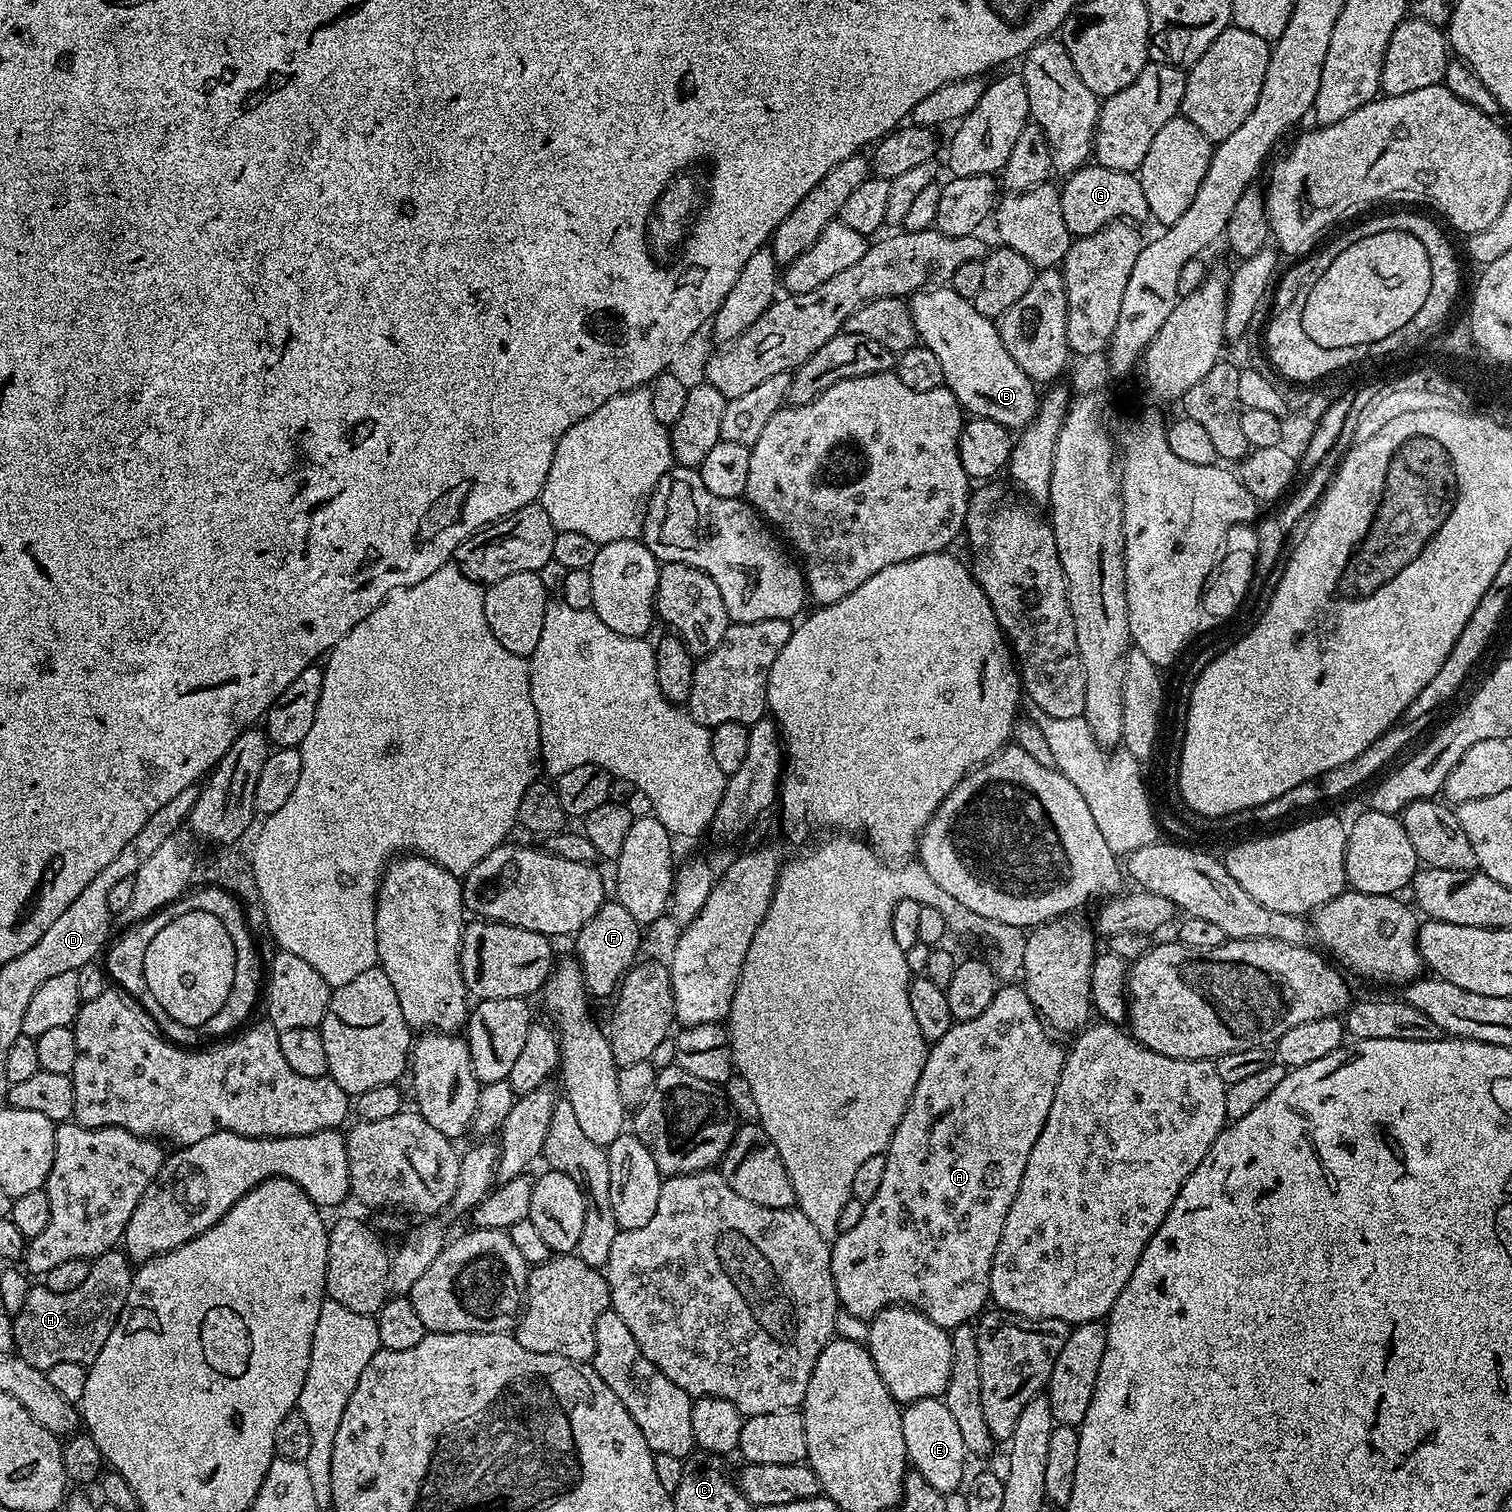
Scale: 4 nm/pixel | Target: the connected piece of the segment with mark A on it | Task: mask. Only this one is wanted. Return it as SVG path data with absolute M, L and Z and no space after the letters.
M1016 983L1008 984L1005 988L1004 985L997 987L994 1002L990 1002L990 1006L986 1006L986 1010L978 1014L978 1018L953 1023L952 1028L946 1030L946 1034L942 1034L942 1038L929 1047L922 1078L914 1088L914 1094L910 1098L906 1114L898 1124L898 1130L894 1130L888 1143L886 1171L881 1185L878 1186L878 1194L874 1194L874 1198L866 1201L864 1213L858 1224L841 1231L830 1244L832 1249L830 1270L836 1287L836 1298L843 1311L868 1322L883 1308L903 1304L910 1308L917 1308L922 1315L930 1318L930 1322L949 1330L957 1328L960 1324L975 1321L985 1311L990 1300L992 1259L1002 1238L1002 1226L1006 1226L1006 1214L1010 1214L1010 1206L1018 1194L1018 1186L1026 1170L1026 1158L1030 1158L1030 1150L1034 1150L1034 1142L1038 1142L1038 1134L1042 1134L1042 1126L1046 1126L1046 1114L1050 1114L1050 1102L1054 1102L1054 1090L1058 1090L1058 1082L1062 1074L1066 1052L1051 1038L1053 1039L1049 1029L1037 1016L1036 1008L1025 994L1023 987Z

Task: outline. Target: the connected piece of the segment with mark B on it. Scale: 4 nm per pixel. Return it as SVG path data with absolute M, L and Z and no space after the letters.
M932 286L912 293L907 301L919 343L934 350L942 362L944 384L973 417L990 418L1009 430L1023 430L1038 411L1038 388L1002 346L1000 329L989 317L978 314L975 303L956 294L951 286Z

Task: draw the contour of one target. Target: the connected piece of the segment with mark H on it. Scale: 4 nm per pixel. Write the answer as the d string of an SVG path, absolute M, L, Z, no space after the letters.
M113 1250L103 1252L89 1263L86 1282L82 1282L78 1290L58 1294L43 1286L29 1287L22 1310L12 1316L12 1342L15 1355L30 1362L30 1366L45 1370L50 1366L58 1366L58 1362L78 1362L85 1366L92 1364L94 1358L98 1358L98 1350L102 1350L106 1338L110 1338L110 1330L114 1330L118 1314L122 1314L122 1306L130 1290L133 1271L133 1265L123 1251Z

